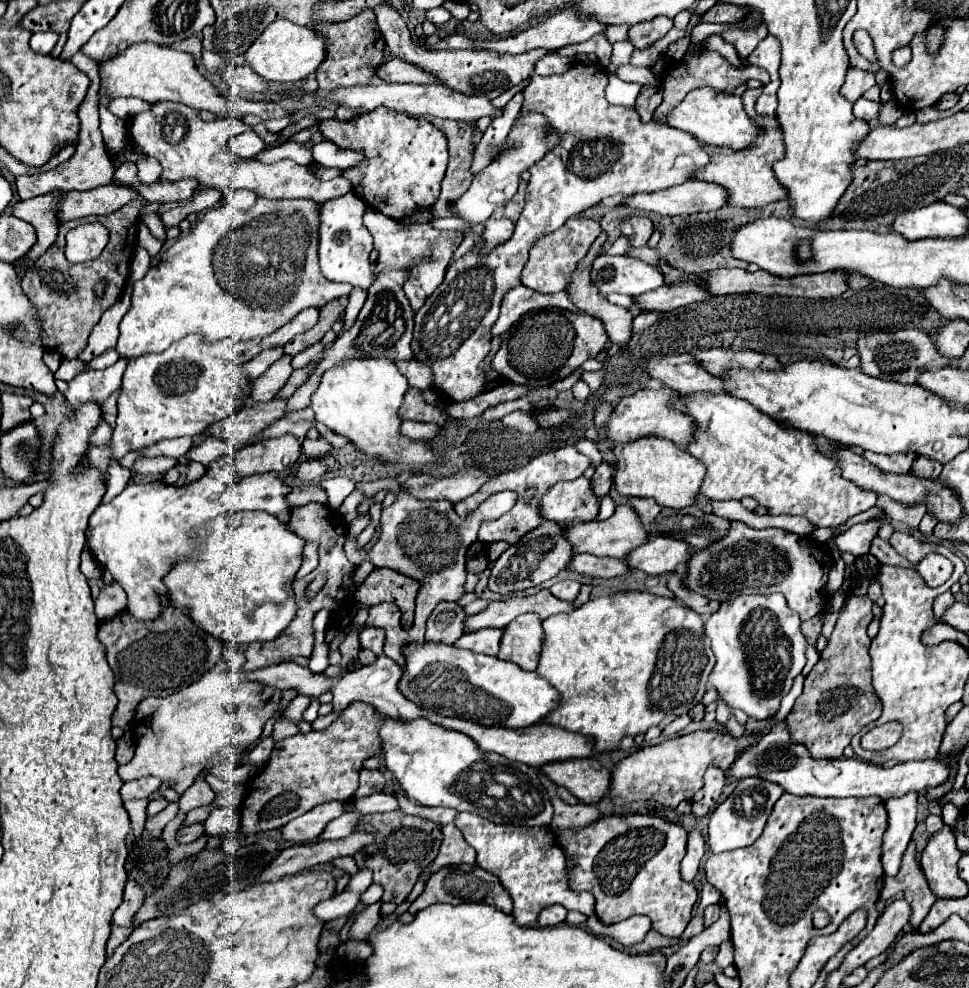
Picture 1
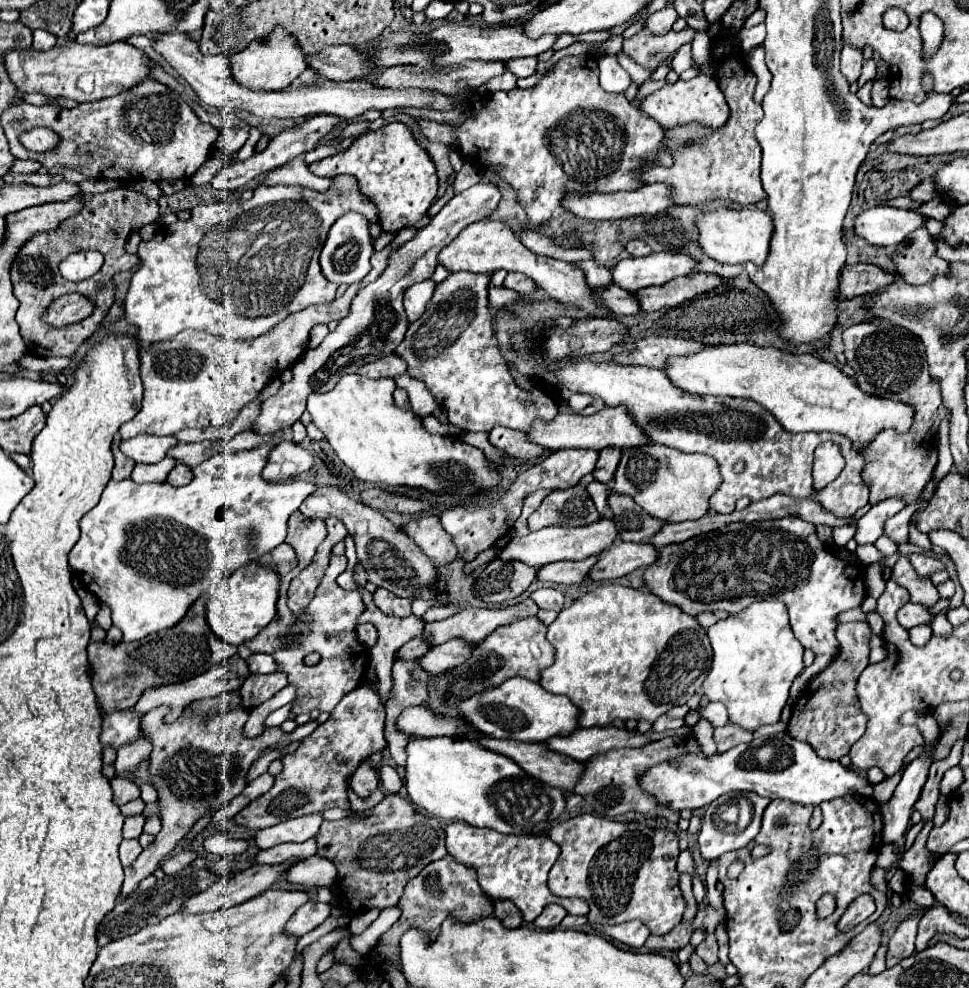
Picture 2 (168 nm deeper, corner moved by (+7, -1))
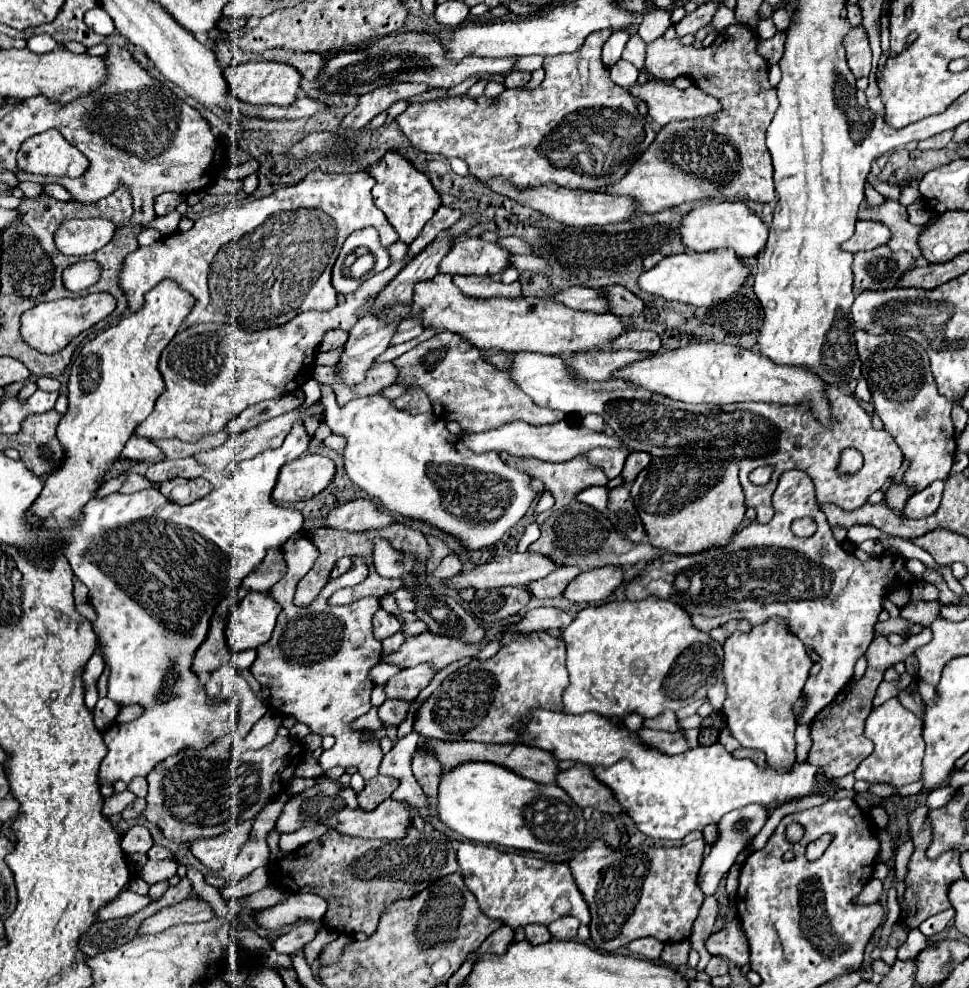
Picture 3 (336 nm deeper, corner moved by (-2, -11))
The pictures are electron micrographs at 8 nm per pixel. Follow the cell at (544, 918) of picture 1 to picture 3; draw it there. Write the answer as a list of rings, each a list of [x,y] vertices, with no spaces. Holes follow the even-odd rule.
[[[560,916],[558,920],[554,920],[548,930],[552,934],[552,938],[556,940],[576,940],[576,930],[578,930],[580,922],[572,916]]]

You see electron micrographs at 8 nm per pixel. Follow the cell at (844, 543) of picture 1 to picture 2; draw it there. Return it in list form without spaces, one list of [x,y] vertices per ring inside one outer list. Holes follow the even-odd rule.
[[[887,498],[885,502],[877,502],[865,516],[857,520],[857,544],[875,544],[875,540],[883,534],[883,524],[897,512],[905,508],[905,502],[901,498]]]

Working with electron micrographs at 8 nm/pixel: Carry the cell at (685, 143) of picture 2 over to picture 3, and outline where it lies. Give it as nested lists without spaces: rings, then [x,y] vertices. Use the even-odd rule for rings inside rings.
[[[742,24],[724,28],[708,48],[684,46],[678,38],[656,38],[646,48],[646,70],[658,79],[688,76],[706,94],[720,100],[720,116],[666,124],[656,134],[648,152],[636,160],[628,176],[606,188],[608,194],[634,196],[646,214],[676,208],[686,202],[742,200],[768,204],[776,198],[772,160],[764,144],[766,128],[778,108],[776,88],[768,82],[768,64],[756,52],[756,32]]]

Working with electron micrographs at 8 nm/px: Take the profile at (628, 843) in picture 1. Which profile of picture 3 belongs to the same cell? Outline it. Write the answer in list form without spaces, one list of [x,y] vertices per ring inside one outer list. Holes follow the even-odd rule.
[[[594,840],[584,850],[576,852],[568,866],[572,870],[572,878],[578,890],[582,892],[586,904],[590,906],[592,914],[590,934],[594,944],[604,952],[614,952],[620,946],[626,946],[628,942],[642,936],[652,936],[660,942],[686,940],[690,936],[692,922],[698,916],[698,908],[704,900],[704,894],[698,886],[698,870],[702,866],[702,854],[704,854],[704,840],[694,840],[678,848],[656,848],[642,844],[630,850],[616,850],[608,846],[604,840]]]

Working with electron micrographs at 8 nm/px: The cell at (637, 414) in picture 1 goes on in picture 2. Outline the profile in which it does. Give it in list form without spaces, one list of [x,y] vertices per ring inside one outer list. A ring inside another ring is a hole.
[[[615,406],[615,408],[603,408],[593,416],[583,416],[583,414],[557,414],[551,422],[535,420],[531,430],[527,432],[527,438],[531,442],[547,448],[547,450],[565,450],[565,448],[593,448],[593,450],[603,450],[607,446],[617,446],[617,448],[637,448],[647,444],[647,436],[643,434],[641,428],[637,428],[627,414],[625,406]]]

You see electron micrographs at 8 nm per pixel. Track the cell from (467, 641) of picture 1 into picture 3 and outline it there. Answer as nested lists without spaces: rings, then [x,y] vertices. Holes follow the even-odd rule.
[[[420,664],[408,670],[402,670],[396,678],[390,678],[386,682],[386,696],[388,698],[402,698],[402,700],[416,700],[420,690],[424,690],[432,678],[436,676],[436,670],[432,664]]]

